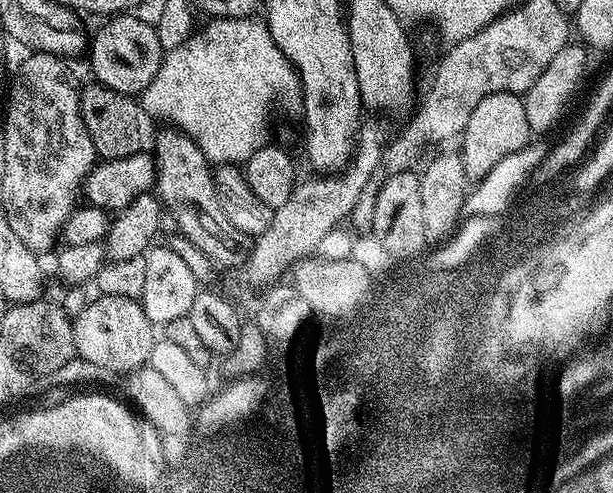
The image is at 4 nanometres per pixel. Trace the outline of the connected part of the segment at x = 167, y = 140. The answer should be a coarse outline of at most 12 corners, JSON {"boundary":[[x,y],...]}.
{"boundary":[[189,134],[156,138],[163,209],[217,267],[243,267],[253,239],[216,201]]}

